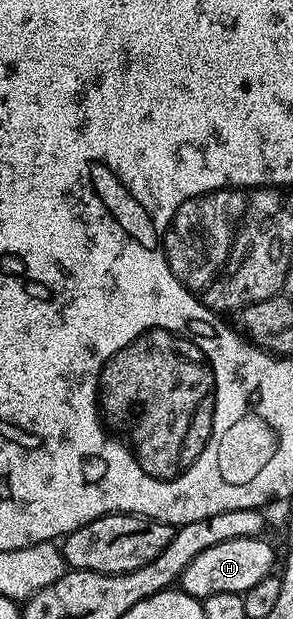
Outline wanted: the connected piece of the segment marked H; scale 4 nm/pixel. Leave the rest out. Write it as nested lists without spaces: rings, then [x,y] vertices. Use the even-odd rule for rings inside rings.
[[[261,537],[237,538],[224,540],[220,544],[212,544],[212,548],[204,548],[188,568],[184,568],[180,579],[181,589],[199,600],[212,596],[212,592],[236,592],[245,594],[252,584],[260,584],[260,580],[271,577],[274,566],[274,550]]]

